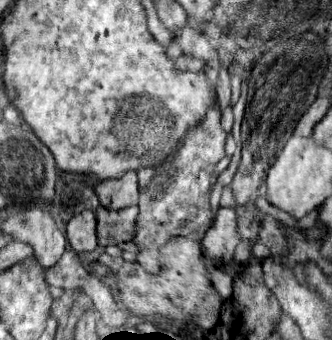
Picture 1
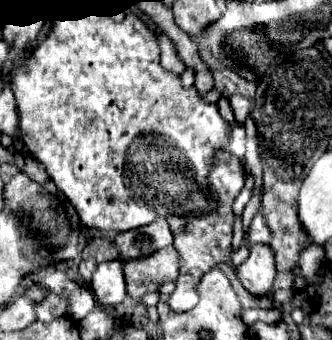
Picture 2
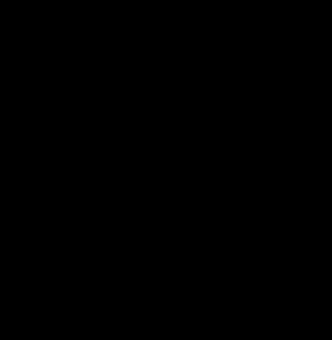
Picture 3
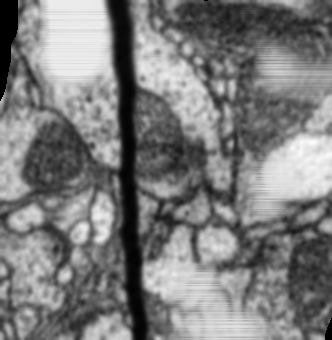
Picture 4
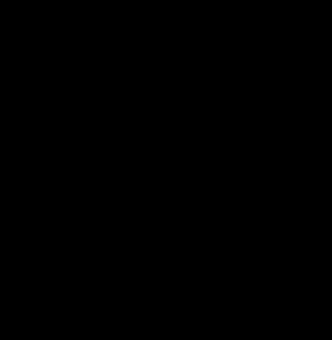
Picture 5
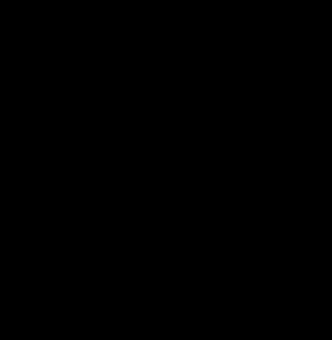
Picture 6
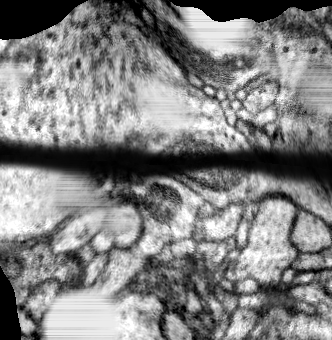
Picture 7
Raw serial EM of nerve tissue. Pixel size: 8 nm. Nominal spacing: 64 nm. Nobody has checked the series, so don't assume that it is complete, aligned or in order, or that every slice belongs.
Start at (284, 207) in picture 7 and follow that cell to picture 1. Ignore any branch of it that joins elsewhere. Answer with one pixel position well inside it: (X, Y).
(187, 295)

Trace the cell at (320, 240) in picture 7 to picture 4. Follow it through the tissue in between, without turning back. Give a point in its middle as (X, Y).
(217, 244)

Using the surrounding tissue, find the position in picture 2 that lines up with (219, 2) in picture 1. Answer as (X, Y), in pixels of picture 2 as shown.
(222, 33)

